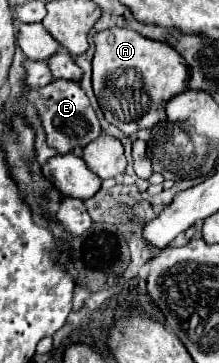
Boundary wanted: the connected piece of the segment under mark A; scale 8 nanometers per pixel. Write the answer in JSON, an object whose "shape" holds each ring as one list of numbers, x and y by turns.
{"shape":[[105,29,93,35,95,57,93,57,93,91,97,95,99,107,109,123,119,127,125,135,137,133,137,129,151,129,165,119,165,103,177,93,187,89,187,67,185,59,173,51,171,45,161,41,151,41,133,29]]}

